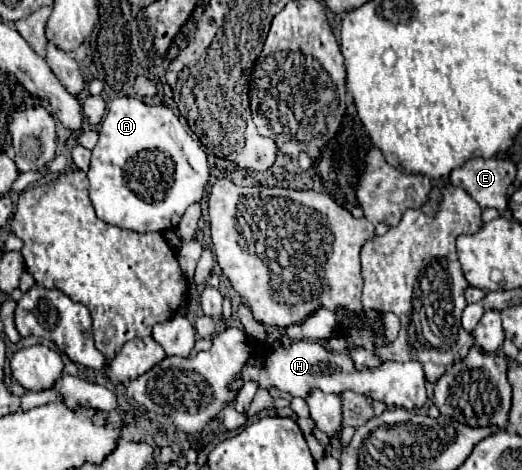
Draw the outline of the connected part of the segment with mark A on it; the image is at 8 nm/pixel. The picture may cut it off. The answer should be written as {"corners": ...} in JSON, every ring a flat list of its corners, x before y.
{"corners":[[122,96,108,102,100,140,92,150,88,180,92,206,102,222,140,234,174,230,186,208,204,194,206,152,186,134,168,106,148,106]]}

